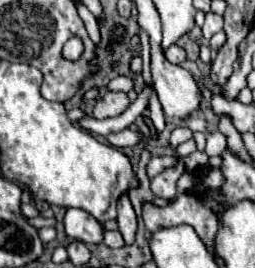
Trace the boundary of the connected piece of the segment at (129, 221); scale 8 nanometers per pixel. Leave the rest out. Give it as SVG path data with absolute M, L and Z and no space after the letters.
M121 195L119 203L117 203L117 223L119 223L119 233L125 239L125 245L133 245L135 243L135 233L137 233L137 217L133 211L133 205L129 201L127 195Z

